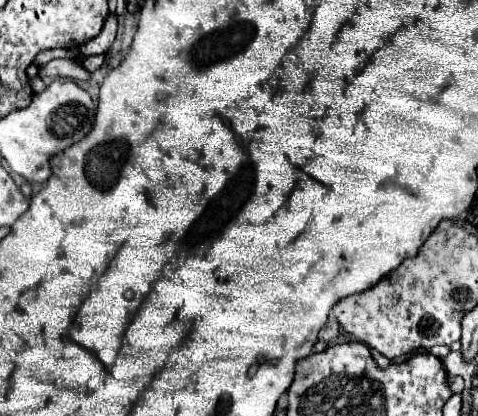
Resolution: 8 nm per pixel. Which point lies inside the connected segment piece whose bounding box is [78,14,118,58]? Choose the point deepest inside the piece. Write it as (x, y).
(100, 44)

